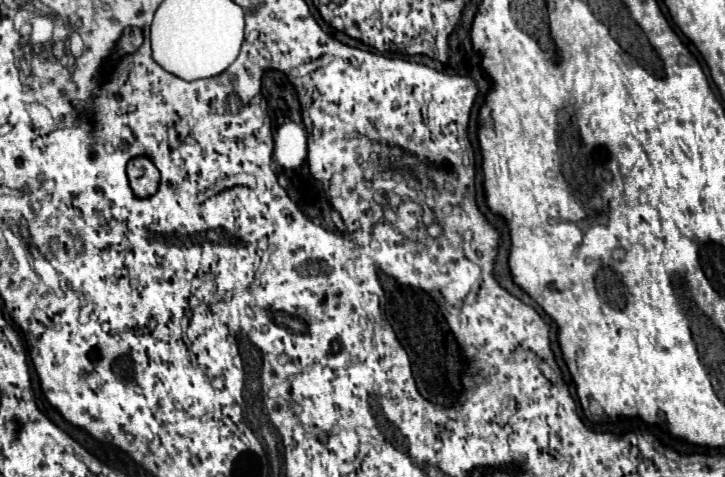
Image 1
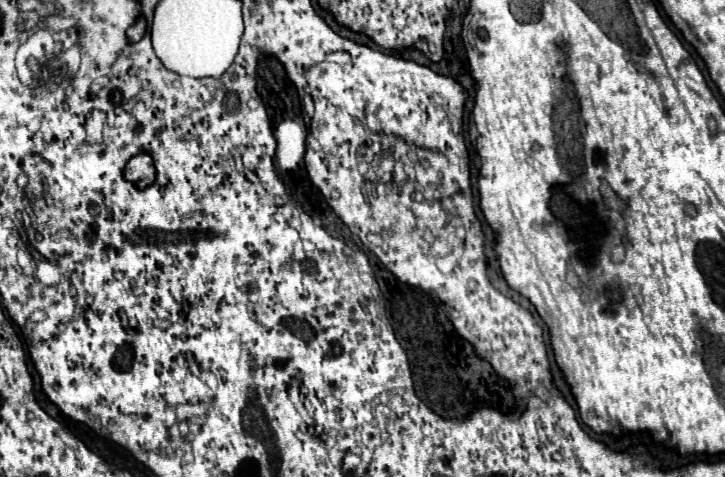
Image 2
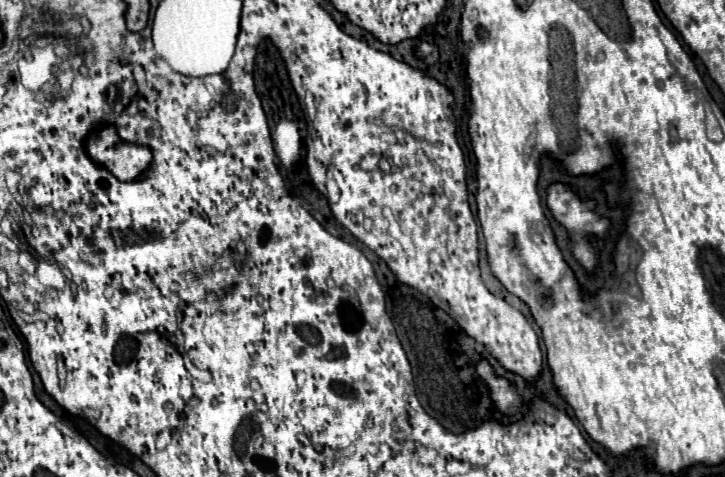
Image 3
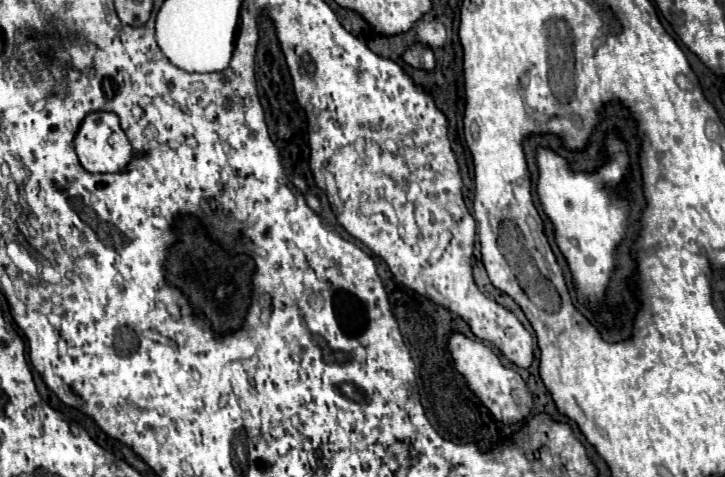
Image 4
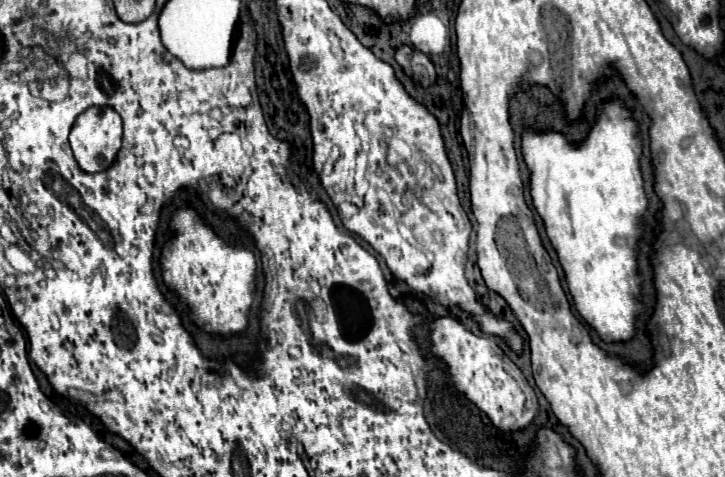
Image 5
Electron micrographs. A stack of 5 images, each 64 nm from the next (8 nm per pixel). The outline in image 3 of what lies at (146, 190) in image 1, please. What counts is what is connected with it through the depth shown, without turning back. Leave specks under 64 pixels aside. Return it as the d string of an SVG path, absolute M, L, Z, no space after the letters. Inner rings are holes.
M112 124L92 132L84 142L84 148L96 164L108 168L118 180L138 178L138 174L142 174L152 160L152 152L148 148L124 144L124 140L116 136L116 128L112 128Z

